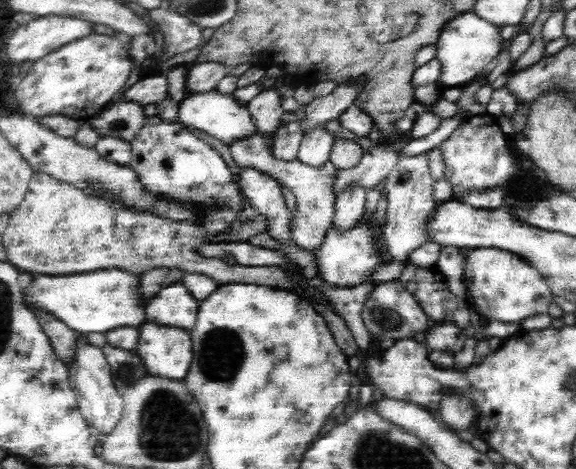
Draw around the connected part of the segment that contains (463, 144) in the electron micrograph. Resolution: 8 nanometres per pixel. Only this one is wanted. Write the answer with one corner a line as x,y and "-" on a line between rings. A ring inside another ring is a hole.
490,113
468,117
462,121
451,135
440,143
445,162
445,178
452,186
452,198
460,200
472,188
494,188
510,182
509,178
518,170
518,160
500,132
497,117

